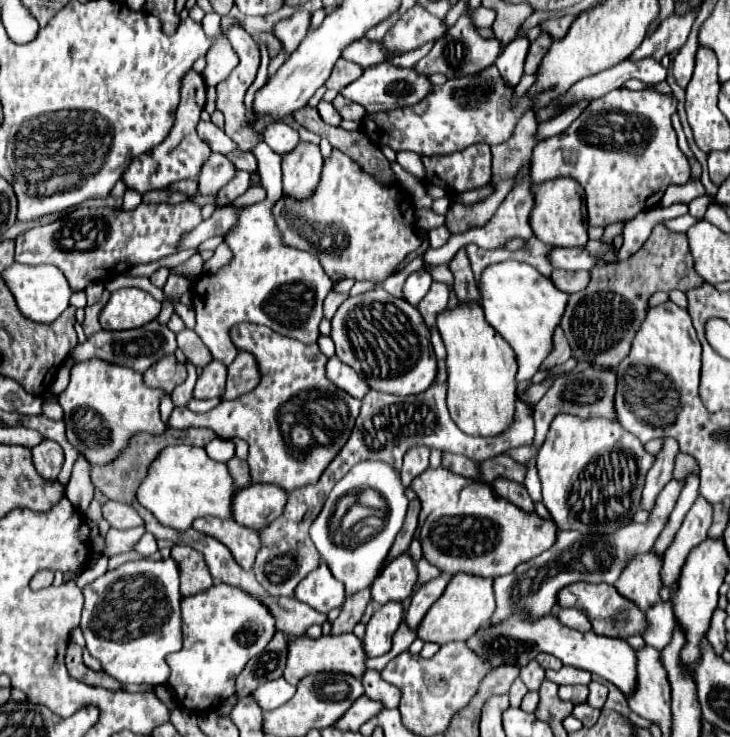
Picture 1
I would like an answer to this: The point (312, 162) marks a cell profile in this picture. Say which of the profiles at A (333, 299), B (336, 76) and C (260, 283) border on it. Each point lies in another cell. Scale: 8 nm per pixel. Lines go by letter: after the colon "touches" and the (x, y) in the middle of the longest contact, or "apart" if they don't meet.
A: apart
B: apart
C: touches (281, 176)

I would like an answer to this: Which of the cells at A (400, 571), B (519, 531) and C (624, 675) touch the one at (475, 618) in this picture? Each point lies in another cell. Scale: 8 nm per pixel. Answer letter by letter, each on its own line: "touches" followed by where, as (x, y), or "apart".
A: apart
B: touches (473, 574)
C: touches (475, 631)

